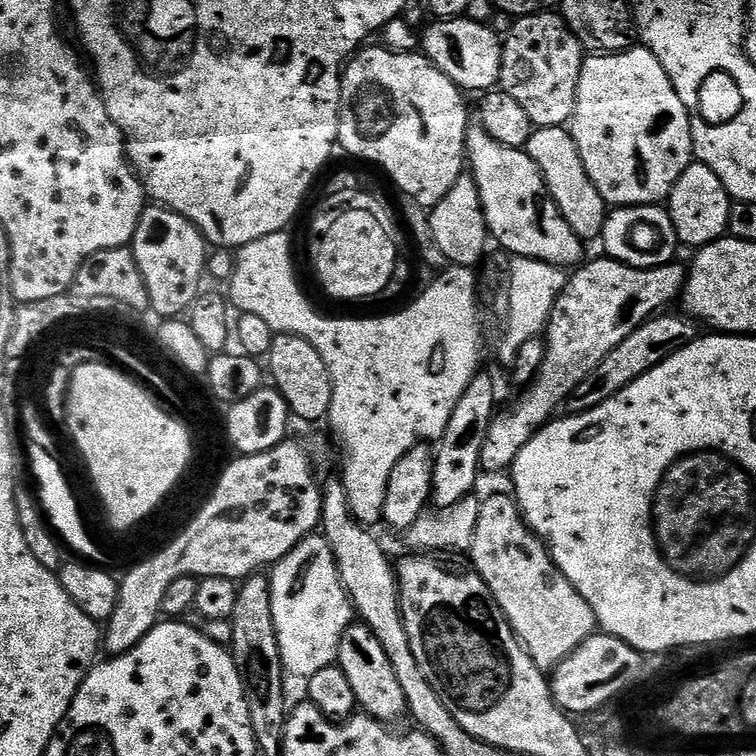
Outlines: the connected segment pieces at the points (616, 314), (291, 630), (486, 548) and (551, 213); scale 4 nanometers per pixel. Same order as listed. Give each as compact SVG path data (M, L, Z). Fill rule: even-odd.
M601 259L581 263L568 276L568 285L561 290L548 319L539 374L521 391L524 393L509 412L501 411L493 419L486 434L480 455L480 467L485 473L507 473L514 458L518 458L518 450L557 415L556 407L571 397L574 386L578 386L618 342L630 338L638 326L667 309L664 307L683 293L686 268L679 262L657 268L635 268L618 260Z
M323 535L308 536L286 558L279 560L271 569L272 582L272 613L274 614L274 630L280 647L280 657L284 663L285 673L289 677L307 678L318 674L318 670L331 668L340 659L340 643L342 634L354 622L354 609L348 591L340 577L332 547Z
M485 495L481 499L478 526L474 526L474 538L470 549L470 563L482 578L482 582L486 582L490 594L494 594L502 614L510 622L514 634L537 668L541 670L556 668L570 653L578 650L578 646L586 642L586 638L590 638L597 631L594 610L590 610L586 598L582 598L576 587L561 574L559 566L552 561L548 545L528 527L511 495L488 497Z
M472 126L468 129L466 160L470 165L471 176L476 179L491 239L495 243L497 240L508 251L508 254L534 258L538 262L553 264L555 268L565 270L575 269L585 259L585 241L580 240L578 234L574 234L574 230L570 230L570 226L566 226L566 218L562 218L554 198L548 192L548 187L538 166L530 159L527 151L502 146L502 142L494 142L494 138L490 138L490 134L486 134L484 128Z

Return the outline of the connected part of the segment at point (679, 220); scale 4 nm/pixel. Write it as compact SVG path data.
M694 162L672 187L672 193L666 201L666 209L673 220L679 243L684 246L689 244L692 250L699 250L727 233L733 203L726 186L722 186L722 178L718 178L718 174L710 170L710 166Z

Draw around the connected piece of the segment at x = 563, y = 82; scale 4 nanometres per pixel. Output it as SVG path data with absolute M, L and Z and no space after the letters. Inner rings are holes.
M555 11L521 16L503 37L504 53L499 87L526 114L536 128L563 128L574 114L578 78L586 59L586 49L568 28L563 16Z

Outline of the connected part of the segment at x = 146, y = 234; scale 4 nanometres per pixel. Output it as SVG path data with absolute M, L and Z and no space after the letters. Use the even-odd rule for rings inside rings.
M159 206L145 207L142 218L138 218L138 226L134 230L131 242L134 260L138 262L138 270L142 270L142 278L146 282L148 303L151 311L156 311L160 318L180 318L192 307L196 297L202 291L200 283L204 280L204 267L208 264L210 245L204 235L182 214L169 208Z

